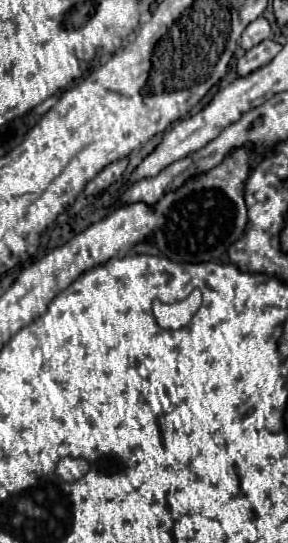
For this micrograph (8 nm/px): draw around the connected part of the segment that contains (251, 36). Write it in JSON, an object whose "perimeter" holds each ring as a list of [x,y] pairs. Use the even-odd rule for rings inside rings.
{"perimeter":[[[259,16],[257,20],[253,20],[253,22],[243,30],[243,34],[241,34],[241,48],[249,50],[249,48],[257,46],[259,42],[267,40],[269,36],[271,36],[269,22],[267,22],[263,16]]]}

